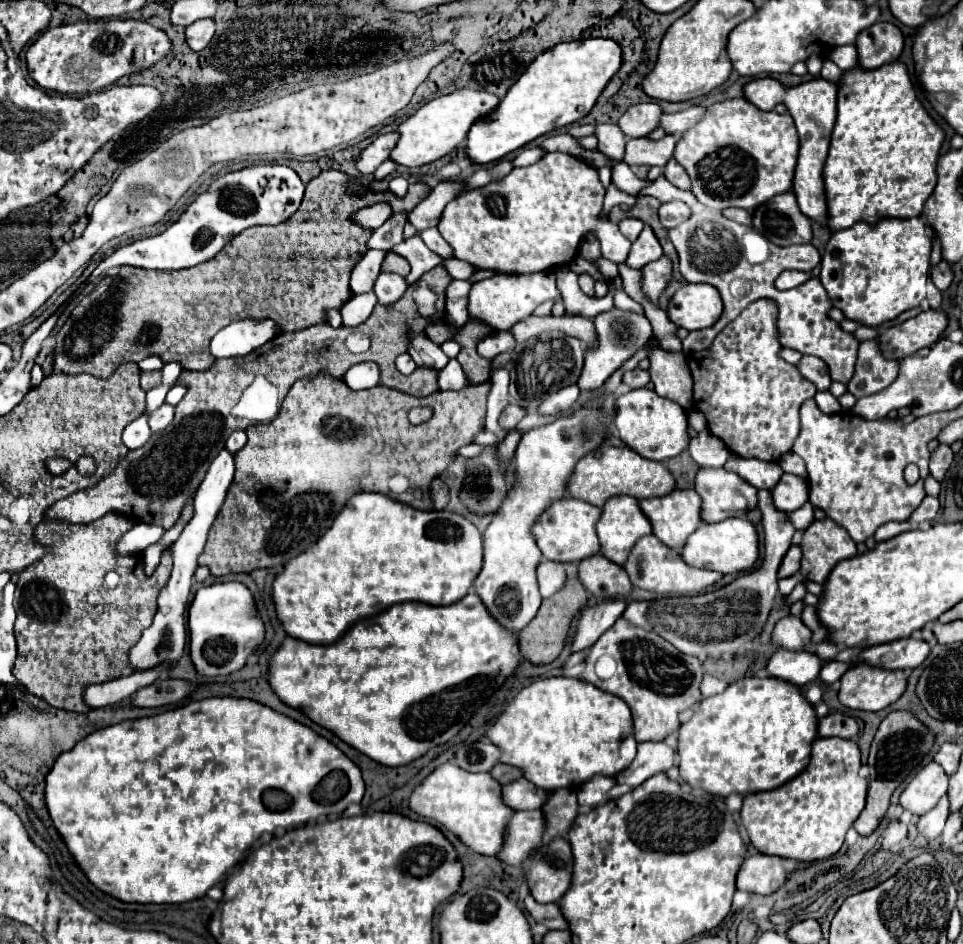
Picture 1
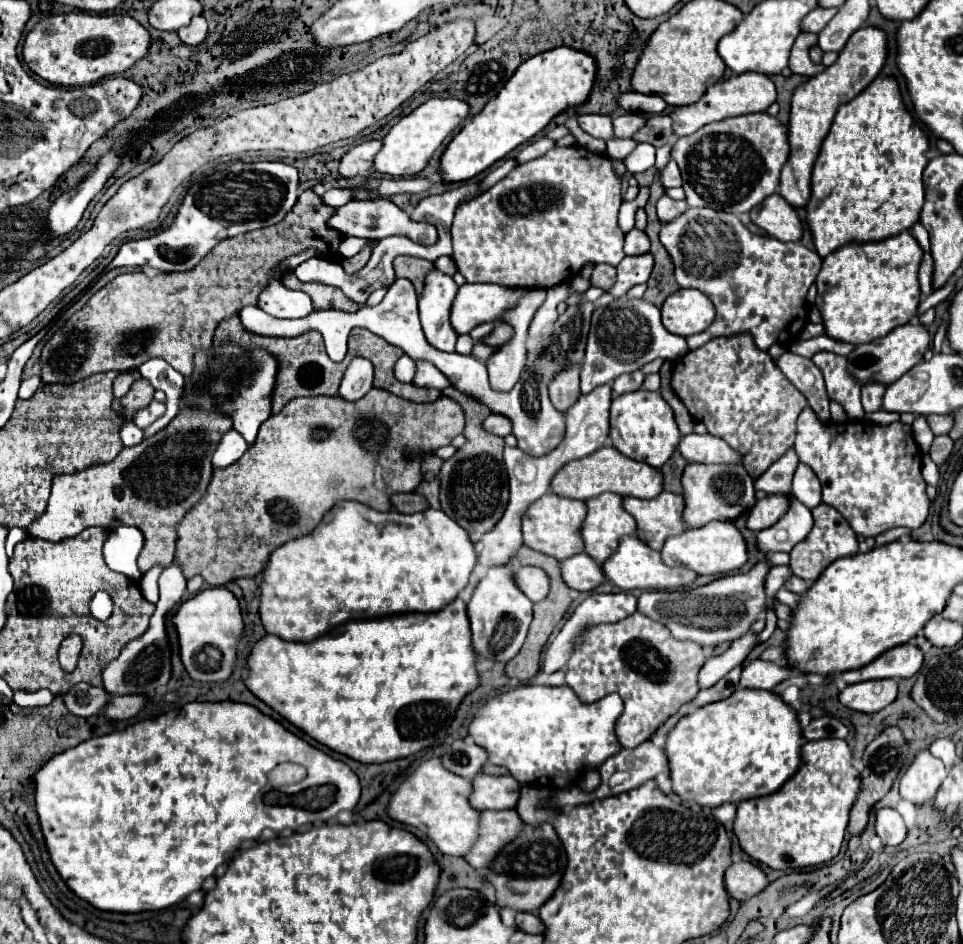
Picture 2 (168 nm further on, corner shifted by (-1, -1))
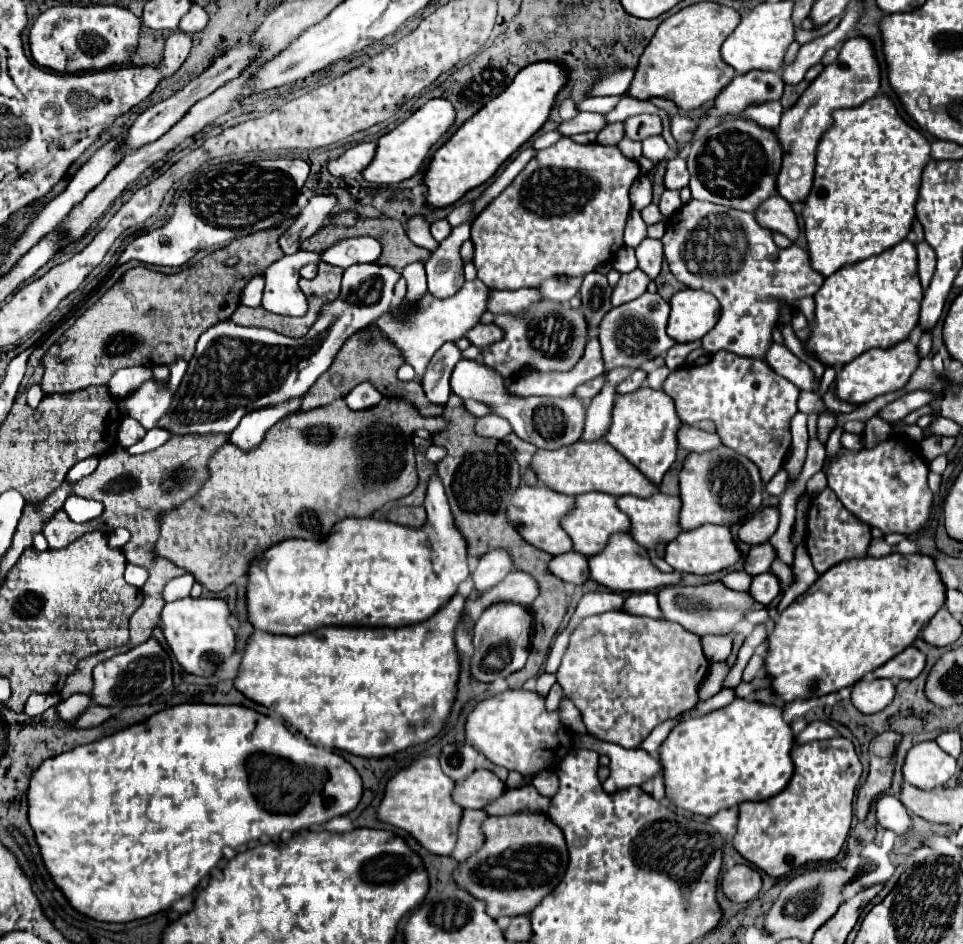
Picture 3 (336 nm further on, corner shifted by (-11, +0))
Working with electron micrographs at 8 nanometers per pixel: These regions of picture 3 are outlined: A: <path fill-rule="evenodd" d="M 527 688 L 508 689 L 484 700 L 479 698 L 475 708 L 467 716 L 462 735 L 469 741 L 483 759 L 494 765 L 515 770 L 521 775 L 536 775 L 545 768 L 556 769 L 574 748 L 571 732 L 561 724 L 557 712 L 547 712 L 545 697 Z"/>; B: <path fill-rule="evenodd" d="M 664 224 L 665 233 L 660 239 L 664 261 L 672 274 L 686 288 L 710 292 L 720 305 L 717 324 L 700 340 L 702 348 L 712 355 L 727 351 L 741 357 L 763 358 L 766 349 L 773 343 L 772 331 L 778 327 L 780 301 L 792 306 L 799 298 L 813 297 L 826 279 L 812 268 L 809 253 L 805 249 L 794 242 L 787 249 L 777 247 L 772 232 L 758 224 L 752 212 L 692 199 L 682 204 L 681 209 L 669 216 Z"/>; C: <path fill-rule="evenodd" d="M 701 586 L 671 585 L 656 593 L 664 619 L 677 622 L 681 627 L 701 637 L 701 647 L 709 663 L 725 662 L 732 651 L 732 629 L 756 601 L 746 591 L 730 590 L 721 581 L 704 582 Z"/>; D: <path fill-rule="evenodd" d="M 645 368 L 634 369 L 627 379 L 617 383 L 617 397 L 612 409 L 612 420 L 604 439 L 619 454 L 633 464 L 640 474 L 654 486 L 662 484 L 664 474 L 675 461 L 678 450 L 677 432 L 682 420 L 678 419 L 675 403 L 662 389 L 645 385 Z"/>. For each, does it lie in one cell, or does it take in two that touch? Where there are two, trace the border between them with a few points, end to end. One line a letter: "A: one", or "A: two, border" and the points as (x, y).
A: one
B: one
C: two, border (730, 634), (708, 633), (700, 636)
D: two, border (645, 385), (628, 393), (618, 395)

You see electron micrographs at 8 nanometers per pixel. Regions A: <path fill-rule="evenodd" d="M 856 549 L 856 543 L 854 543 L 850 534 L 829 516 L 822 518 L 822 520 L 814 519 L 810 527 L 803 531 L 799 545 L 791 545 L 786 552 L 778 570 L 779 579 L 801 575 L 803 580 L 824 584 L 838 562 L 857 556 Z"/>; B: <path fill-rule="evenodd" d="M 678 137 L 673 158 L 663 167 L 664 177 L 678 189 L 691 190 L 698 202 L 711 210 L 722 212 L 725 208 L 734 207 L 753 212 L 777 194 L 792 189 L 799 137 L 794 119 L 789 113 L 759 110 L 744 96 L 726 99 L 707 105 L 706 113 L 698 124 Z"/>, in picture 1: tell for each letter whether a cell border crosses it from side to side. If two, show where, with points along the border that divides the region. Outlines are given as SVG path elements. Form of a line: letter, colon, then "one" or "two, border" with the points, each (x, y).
A: two, border (799, 544), (801, 558), (798, 574)
B: two, border (673, 156), (687, 174), (691, 189)

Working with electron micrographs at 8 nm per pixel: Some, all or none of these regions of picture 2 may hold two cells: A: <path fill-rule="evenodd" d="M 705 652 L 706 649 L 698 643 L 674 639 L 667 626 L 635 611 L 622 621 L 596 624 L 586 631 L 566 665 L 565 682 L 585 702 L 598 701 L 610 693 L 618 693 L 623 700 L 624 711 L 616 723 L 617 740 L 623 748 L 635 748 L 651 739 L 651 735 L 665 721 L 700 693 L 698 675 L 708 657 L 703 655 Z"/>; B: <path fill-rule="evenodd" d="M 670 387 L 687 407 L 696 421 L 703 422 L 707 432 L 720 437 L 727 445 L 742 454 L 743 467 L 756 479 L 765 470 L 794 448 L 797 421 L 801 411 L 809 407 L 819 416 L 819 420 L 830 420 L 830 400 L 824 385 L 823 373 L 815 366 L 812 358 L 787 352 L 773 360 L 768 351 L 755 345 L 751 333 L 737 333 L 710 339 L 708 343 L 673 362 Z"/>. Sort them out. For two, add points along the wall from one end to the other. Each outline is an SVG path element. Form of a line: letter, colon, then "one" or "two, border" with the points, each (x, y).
A: one
B: two, border (775, 360), (774, 362), (778, 368), (802, 394), (808, 405)

